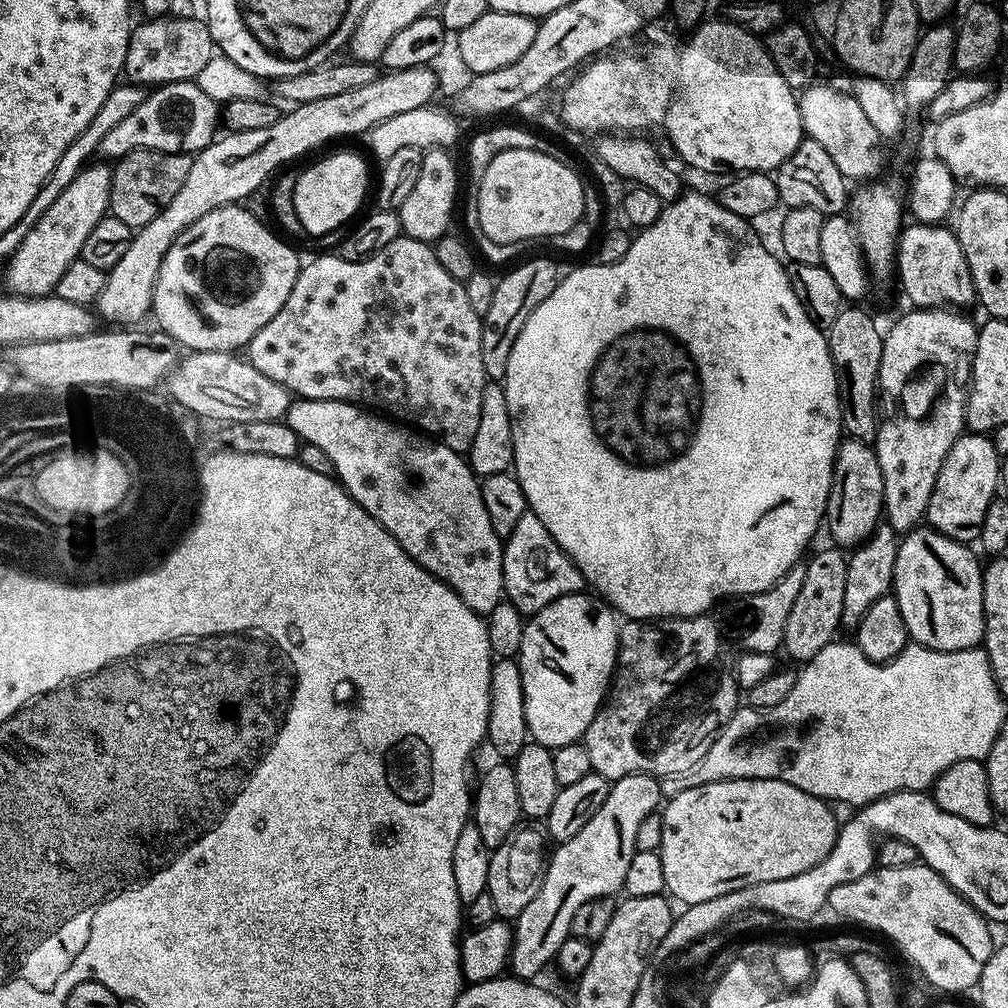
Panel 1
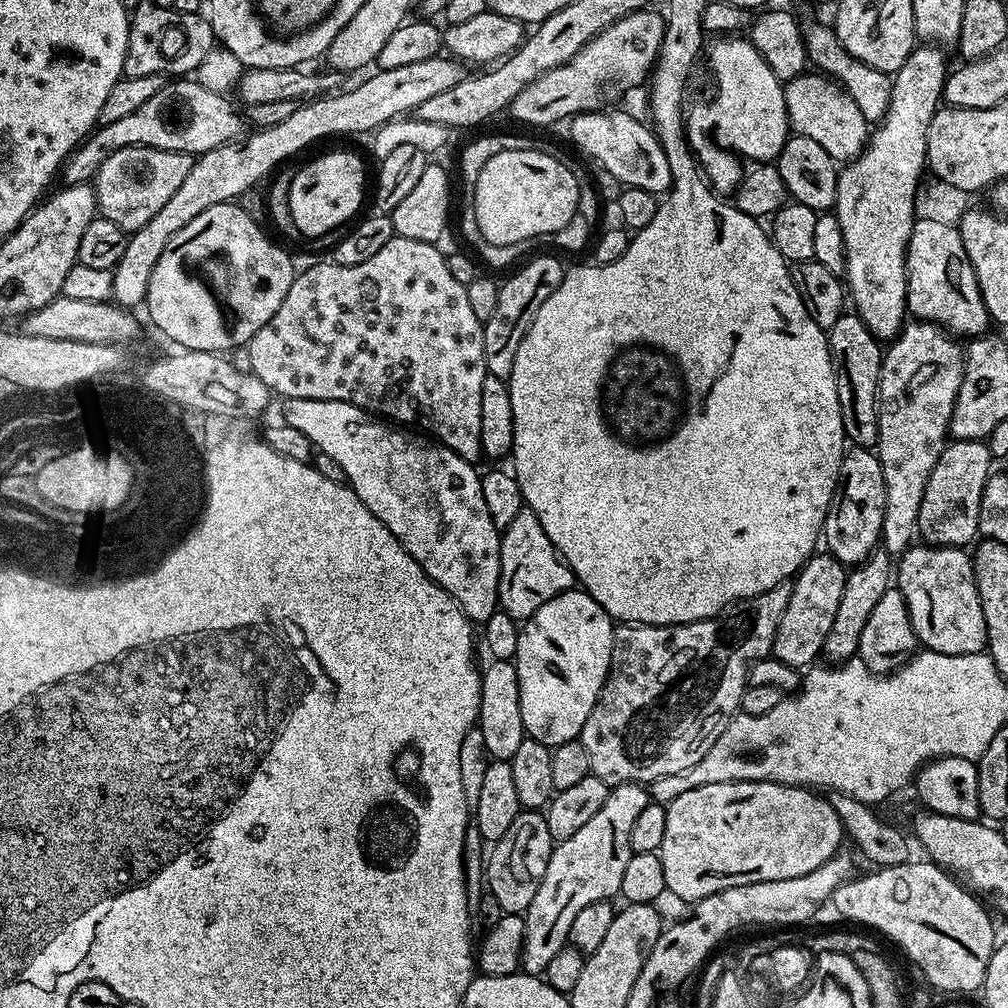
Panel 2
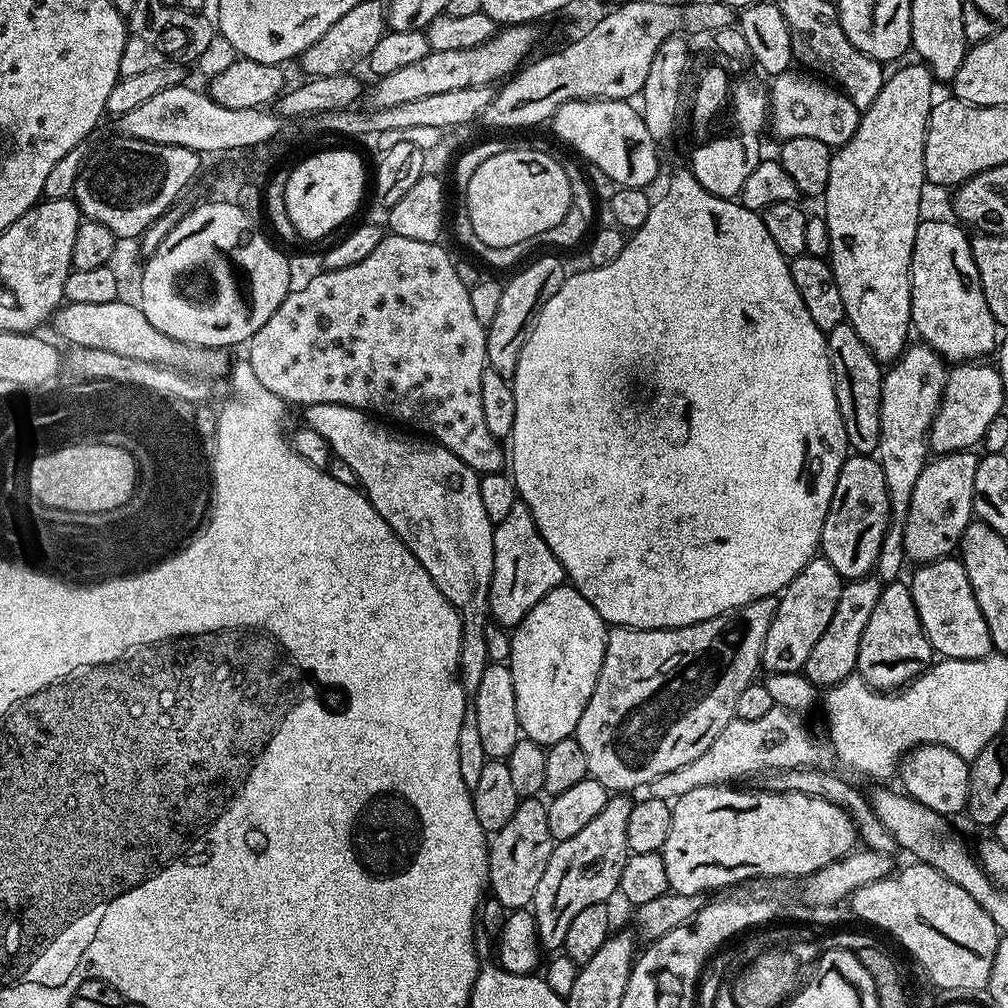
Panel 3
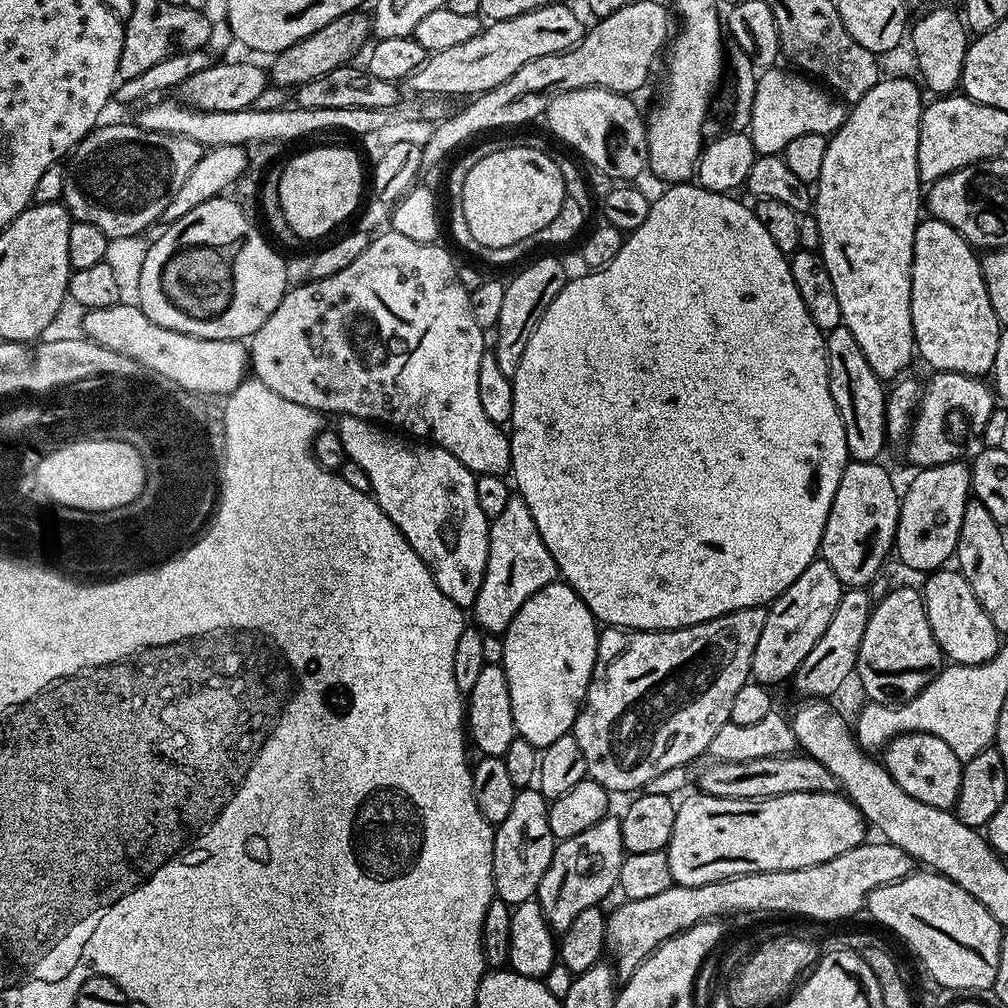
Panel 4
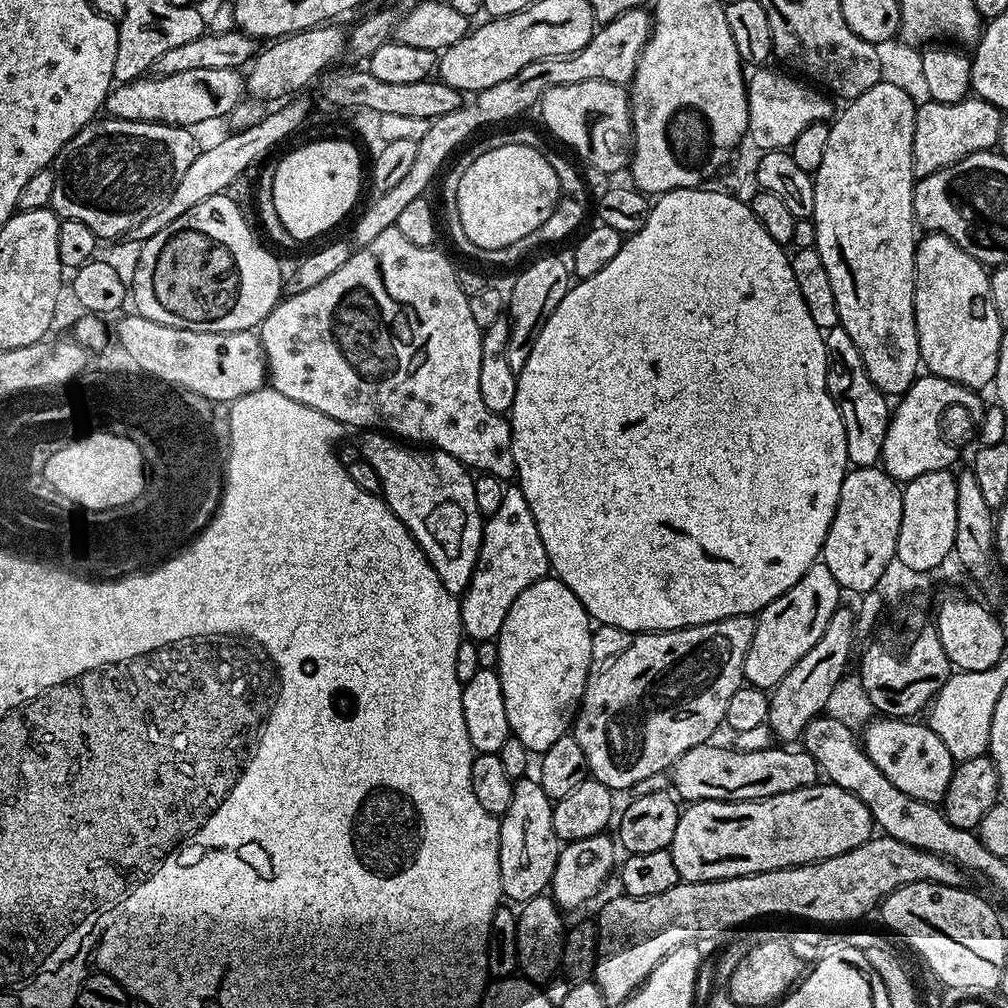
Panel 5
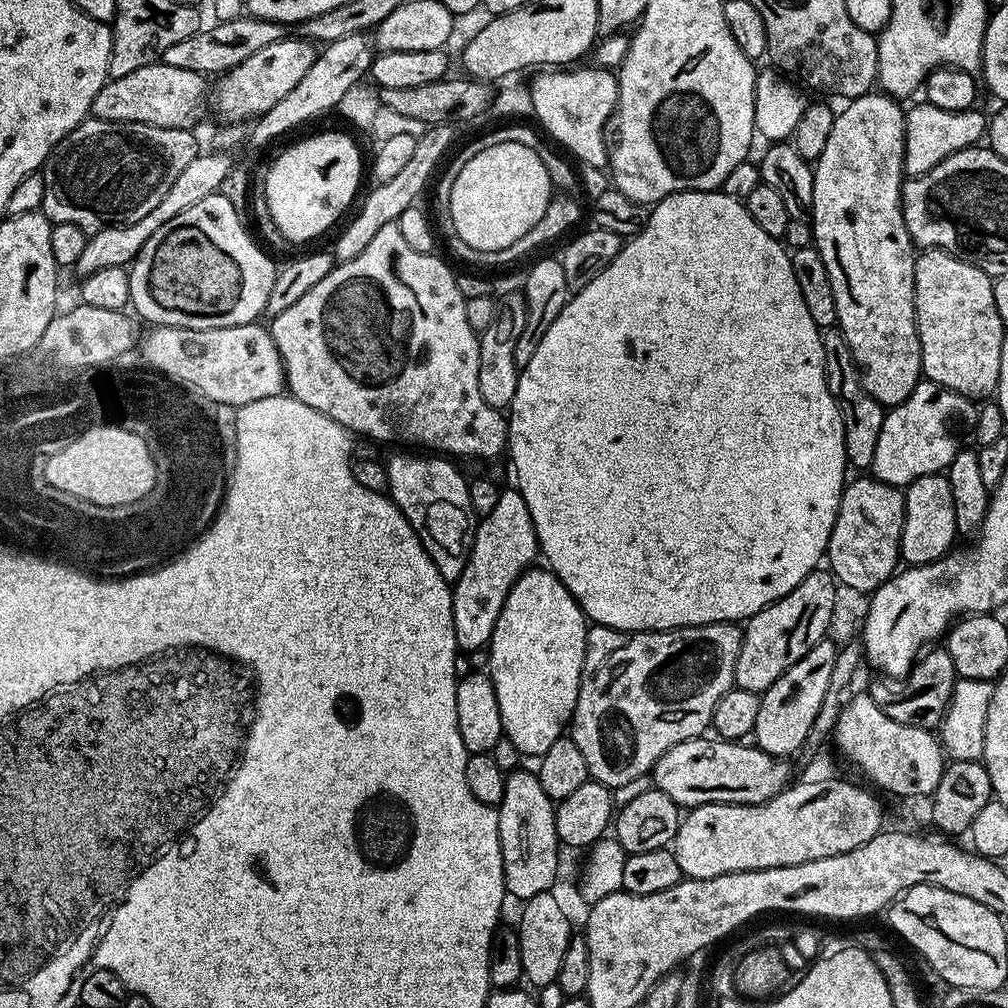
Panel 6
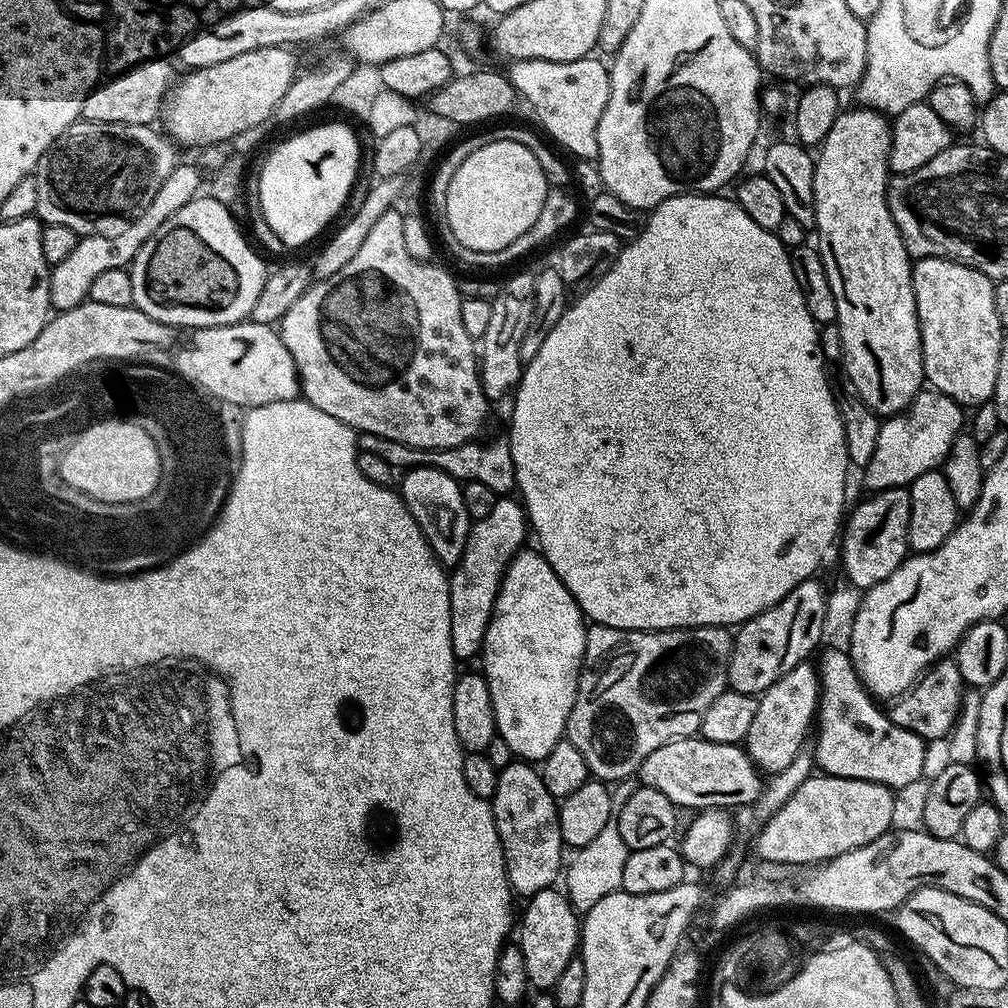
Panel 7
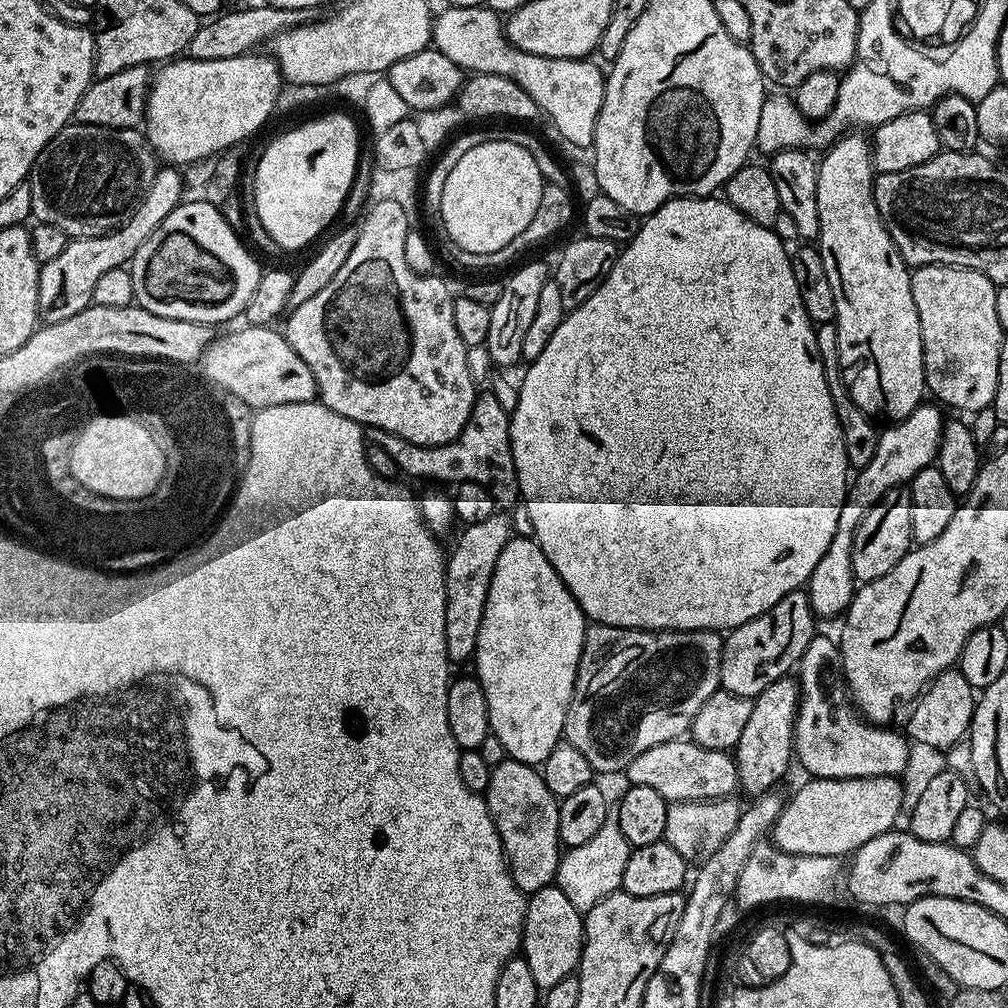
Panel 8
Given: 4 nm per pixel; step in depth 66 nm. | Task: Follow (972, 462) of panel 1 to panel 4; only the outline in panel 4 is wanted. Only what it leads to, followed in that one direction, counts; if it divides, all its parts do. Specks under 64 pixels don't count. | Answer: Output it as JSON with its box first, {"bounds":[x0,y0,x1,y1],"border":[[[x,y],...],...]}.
{"bounds":[894,459,972,574],"border":[[[959,459],[951,460],[945,464],[939,464],[938,466],[930,466],[929,468],[919,469],[915,474],[916,477],[908,484],[908,489],[903,489],[900,497],[900,513],[898,514],[898,526],[896,527],[896,543],[894,545],[894,556],[897,556],[906,567],[912,572],[924,572],[923,574],[931,574],[937,570],[943,569],[944,564],[953,559],[956,554],[956,547],[958,546],[958,530],[962,530],[962,514],[966,511],[968,501],[972,496],[972,469],[967,463],[960,464]]]}

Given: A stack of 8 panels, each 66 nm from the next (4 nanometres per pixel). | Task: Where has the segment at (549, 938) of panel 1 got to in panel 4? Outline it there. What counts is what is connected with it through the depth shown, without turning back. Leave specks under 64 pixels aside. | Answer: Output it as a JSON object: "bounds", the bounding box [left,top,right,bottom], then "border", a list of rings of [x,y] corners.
{"bounds":[535,814,626,934],"border":[[[609,814],[598,821],[590,830],[574,834],[574,838],[559,841],[552,855],[546,874],[542,874],[540,889],[535,899],[540,901],[546,914],[546,922],[553,933],[559,934],[582,914],[582,910],[595,908],[611,894],[620,883],[620,871],[626,853],[622,842],[622,830],[619,819]]]}

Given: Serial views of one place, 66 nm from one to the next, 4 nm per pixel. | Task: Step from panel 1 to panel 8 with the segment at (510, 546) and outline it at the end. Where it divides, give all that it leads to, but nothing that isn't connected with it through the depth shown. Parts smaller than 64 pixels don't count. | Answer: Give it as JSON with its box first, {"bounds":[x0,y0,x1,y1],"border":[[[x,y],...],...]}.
{"bounds":[444,514,514,666],"border":[[[504,514],[486,518],[486,522],[474,522],[463,529],[452,552],[447,553],[444,565],[446,582],[446,654],[453,665],[459,666],[476,655],[478,626],[482,626],[482,610],[488,601],[490,578],[502,546],[512,539],[514,529]]]}

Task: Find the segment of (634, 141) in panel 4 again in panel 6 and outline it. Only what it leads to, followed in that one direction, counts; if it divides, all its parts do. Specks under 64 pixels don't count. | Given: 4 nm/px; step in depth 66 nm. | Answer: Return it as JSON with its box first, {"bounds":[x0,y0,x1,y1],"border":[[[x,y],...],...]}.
{"bounds":[530,67,620,168],"border":[[[591,67],[541,71],[541,76],[530,84],[532,112],[566,151],[577,156],[580,164],[604,168],[610,160],[606,129],[616,110],[620,82],[615,71],[607,67]]]}

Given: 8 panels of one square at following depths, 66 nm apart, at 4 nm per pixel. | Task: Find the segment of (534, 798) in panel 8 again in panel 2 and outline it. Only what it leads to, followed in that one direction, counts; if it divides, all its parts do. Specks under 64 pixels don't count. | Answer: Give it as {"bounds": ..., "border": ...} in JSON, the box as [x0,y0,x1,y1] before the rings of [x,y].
{"bounds":[487,810,553,913],"border":[[[540,810],[520,811],[514,818],[510,830],[506,830],[506,834],[502,834],[502,838],[491,845],[492,853],[488,856],[487,891],[494,898],[498,898],[501,913],[527,912],[530,902],[534,902],[534,894],[538,894],[538,886],[542,886],[542,878],[546,874],[553,847],[550,826],[546,826],[546,815]]]}

